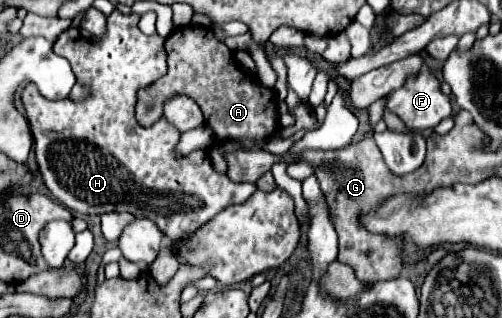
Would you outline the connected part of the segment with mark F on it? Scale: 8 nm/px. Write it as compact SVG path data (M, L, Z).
M422 66L416 78L408 78L402 88L388 94L386 108L396 112L412 130L434 128L442 118L452 116L450 98L442 94L440 82L428 66Z

